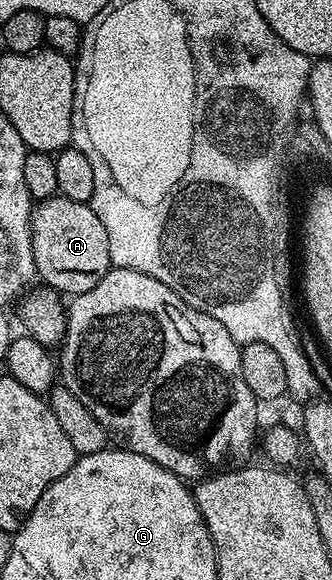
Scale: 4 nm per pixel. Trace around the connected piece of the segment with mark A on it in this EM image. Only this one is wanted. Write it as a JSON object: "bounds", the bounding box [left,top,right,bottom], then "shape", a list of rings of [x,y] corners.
{"bounds":[31,194,112,297],"shape":[[[60,194],[36,202],[31,212],[31,240],[36,276],[64,297],[89,293],[112,268],[109,235],[90,203],[69,201]]]}

